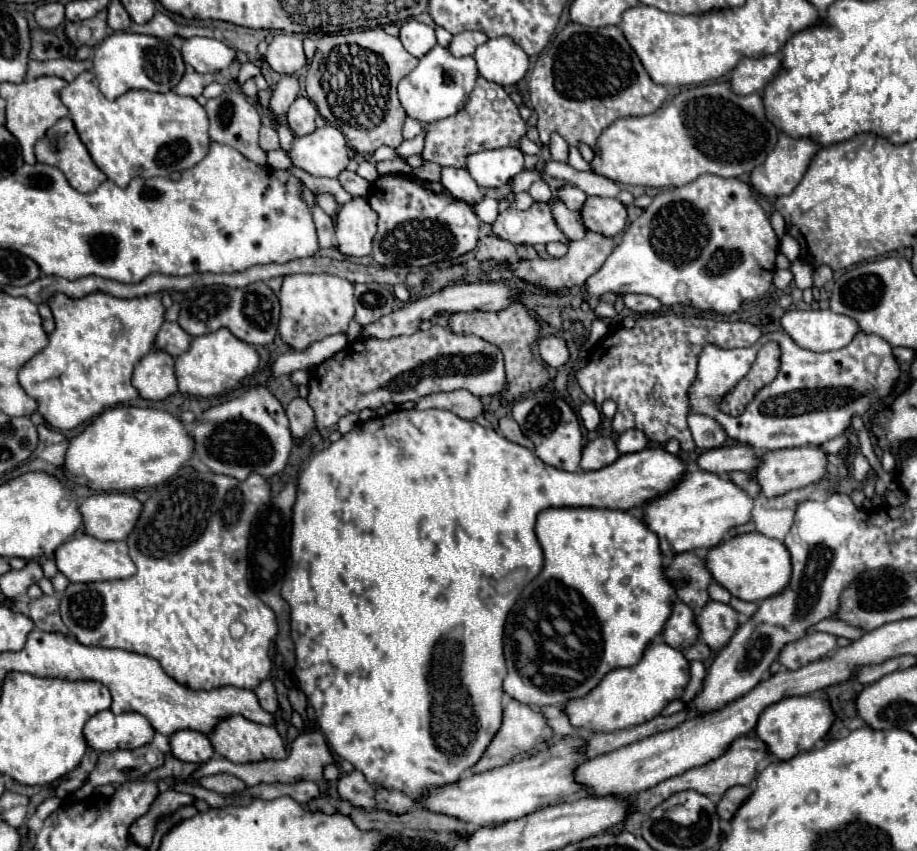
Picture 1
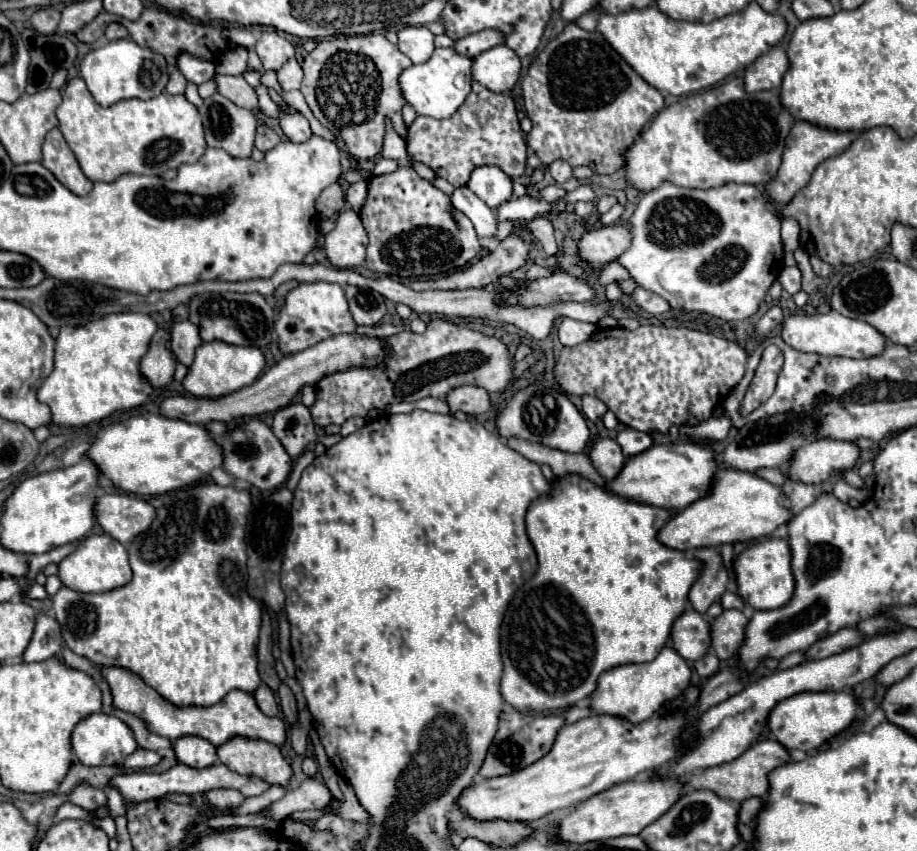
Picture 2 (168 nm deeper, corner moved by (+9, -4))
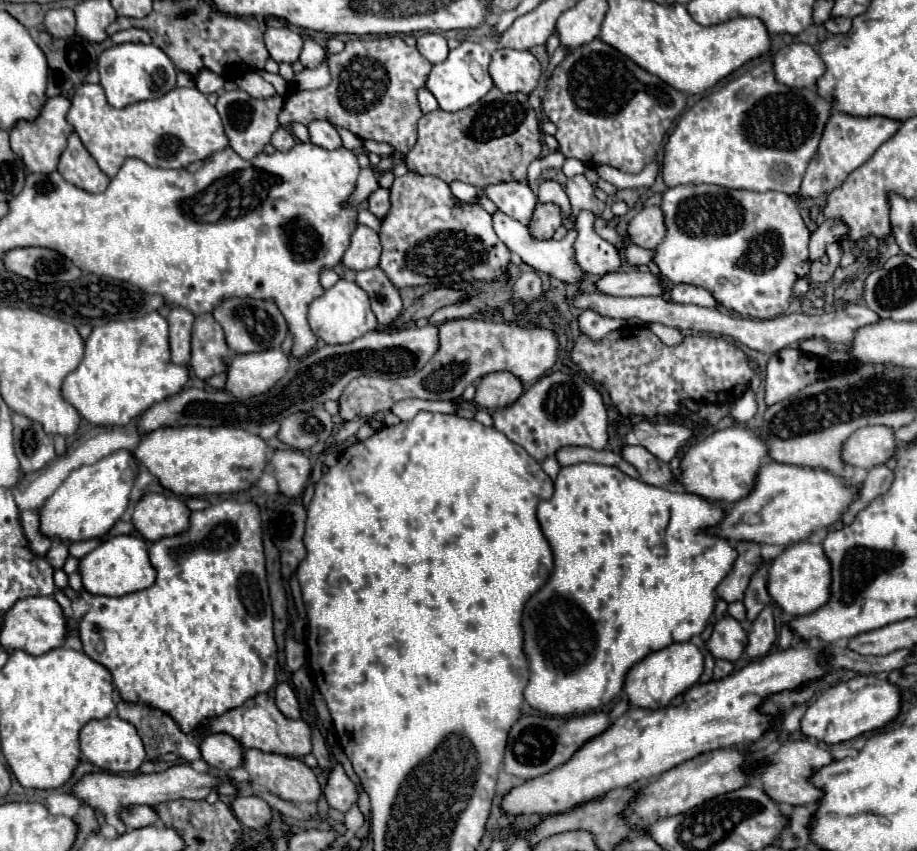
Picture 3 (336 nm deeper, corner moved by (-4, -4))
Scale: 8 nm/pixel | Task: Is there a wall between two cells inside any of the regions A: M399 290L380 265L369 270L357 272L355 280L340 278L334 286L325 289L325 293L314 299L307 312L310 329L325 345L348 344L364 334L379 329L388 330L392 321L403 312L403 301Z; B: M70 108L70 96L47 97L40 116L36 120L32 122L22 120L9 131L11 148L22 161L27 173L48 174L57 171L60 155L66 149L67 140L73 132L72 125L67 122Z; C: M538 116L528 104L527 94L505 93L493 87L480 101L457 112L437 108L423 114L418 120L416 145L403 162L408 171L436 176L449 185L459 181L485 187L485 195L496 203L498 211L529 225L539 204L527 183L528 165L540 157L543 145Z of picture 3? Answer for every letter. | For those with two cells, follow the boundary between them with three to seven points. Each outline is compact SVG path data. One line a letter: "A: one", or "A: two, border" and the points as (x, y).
A: two, border (355, 280), (369, 295), (371, 310), (379, 328)
B: one
C: two, border (526, 181), (499, 181), (488, 184), (485, 187)

